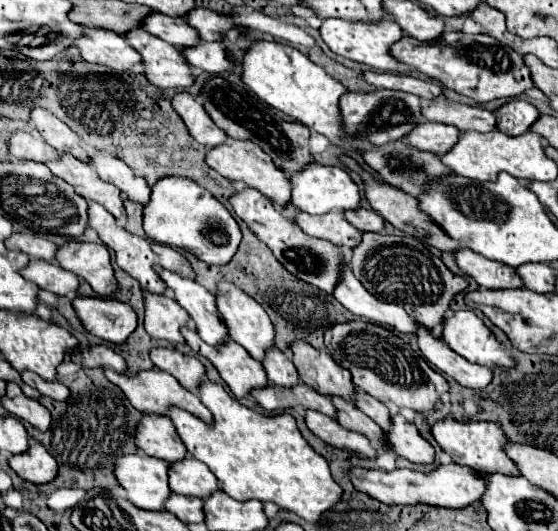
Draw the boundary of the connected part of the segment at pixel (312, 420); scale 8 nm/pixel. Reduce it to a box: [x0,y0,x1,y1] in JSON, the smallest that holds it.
[305,409,375,457]

